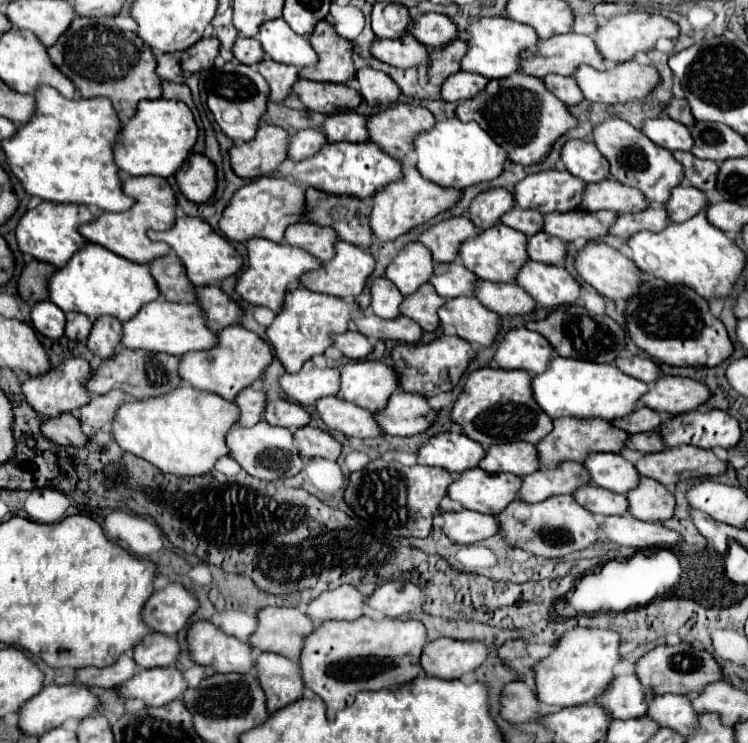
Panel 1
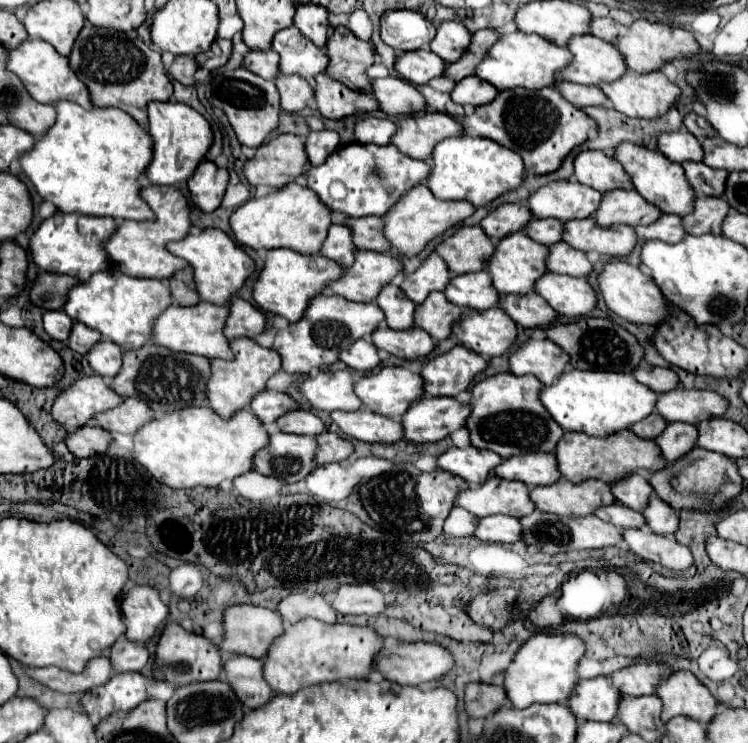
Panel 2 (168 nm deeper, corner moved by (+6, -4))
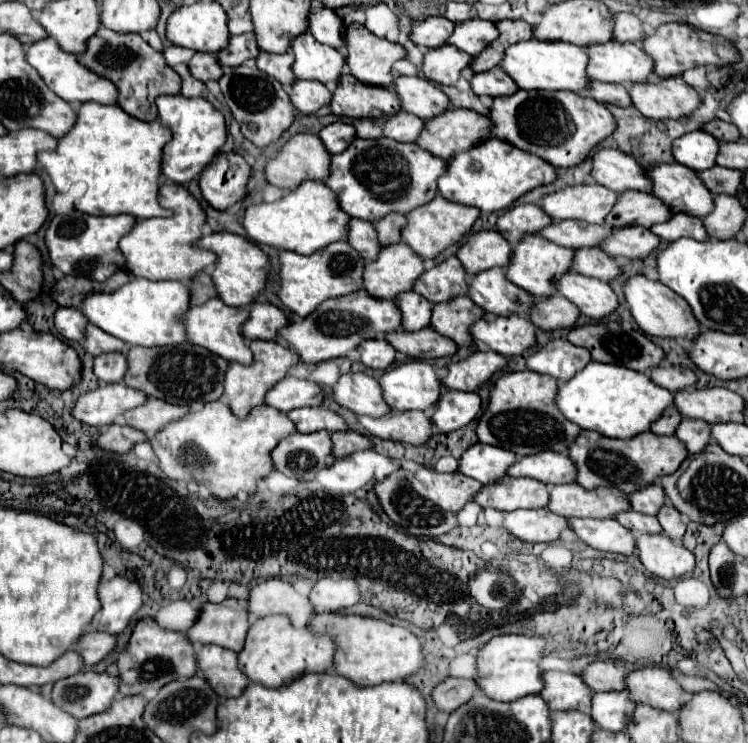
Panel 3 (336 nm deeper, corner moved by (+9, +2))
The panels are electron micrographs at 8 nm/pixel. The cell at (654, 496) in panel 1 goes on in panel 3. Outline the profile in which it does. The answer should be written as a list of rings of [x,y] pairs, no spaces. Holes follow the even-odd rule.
[[[664,504],[662,508],[660,508],[660,512],[656,514],[656,518],[658,518],[658,522],[660,522],[660,526],[662,526],[662,530],[664,530],[664,534],[668,536],[668,538],[672,538],[672,540],[680,540],[682,536],[684,536],[684,522],[682,522],[682,516],[680,516],[680,512],[670,504]]]

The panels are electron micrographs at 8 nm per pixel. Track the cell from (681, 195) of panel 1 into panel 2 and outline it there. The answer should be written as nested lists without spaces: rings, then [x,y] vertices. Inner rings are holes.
[[[699,196],[695,200],[693,214],[683,218],[683,226],[689,234],[695,234],[695,236],[701,236],[701,234],[721,236],[721,224],[729,214],[729,210],[731,206],[723,198]]]

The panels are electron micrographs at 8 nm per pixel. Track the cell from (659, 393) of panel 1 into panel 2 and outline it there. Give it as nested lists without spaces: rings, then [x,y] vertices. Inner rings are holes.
[[[675,388],[659,396],[657,412],[667,422],[701,424],[709,418],[719,418],[727,412],[729,402],[711,390],[685,390]]]

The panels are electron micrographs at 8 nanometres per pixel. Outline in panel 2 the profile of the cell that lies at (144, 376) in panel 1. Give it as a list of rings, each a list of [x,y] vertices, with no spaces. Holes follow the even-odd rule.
[[[145,344],[139,350],[123,354],[123,368],[111,380],[111,388],[121,396],[135,396],[147,402],[155,412],[165,414],[187,406],[207,404],[207,380],[211,378],[211,360],[195,354],[171,352],[165,346]]]

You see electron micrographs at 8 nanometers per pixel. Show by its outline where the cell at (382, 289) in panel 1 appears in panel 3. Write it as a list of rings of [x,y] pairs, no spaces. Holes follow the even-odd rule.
[[[402,292],[396,296],[396,306],[402,312],[402,328],[404,330],[422,330],[430,324],[432,302],[422,298],[416,292]]]

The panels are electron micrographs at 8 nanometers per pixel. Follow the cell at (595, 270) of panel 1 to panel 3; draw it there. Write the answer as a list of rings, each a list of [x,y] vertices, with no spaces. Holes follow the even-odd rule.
[[[636,274],[622,284],[622,290],[624,290],[624,298],[630,306],[632,318],[636,320],[640,330],[644,330],[646,334],[660,336],[660,338],[686,338],[686,340],[690,340],[700,332],[698,320],[690,312],[690,306],[684,302],[684,298],[680,298],[668,286],[664,286],[656,280],[648,280],[642,274]]]

